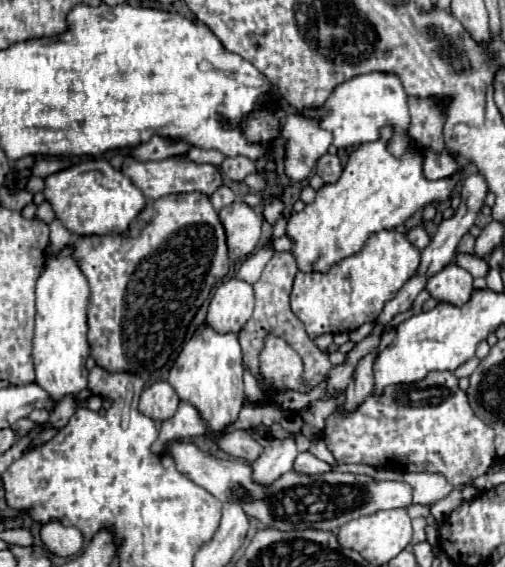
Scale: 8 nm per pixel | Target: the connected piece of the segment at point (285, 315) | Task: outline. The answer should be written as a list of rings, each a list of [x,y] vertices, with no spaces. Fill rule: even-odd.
[[[274,253],[274,257],[266,263],[260,279],[254,283],[254,293],[256,293],[256,307],[252,317],[248,319],[248,323],[240,329],[238,337],[240,337],[240,345],[242,345],[242,353],[244,353],[244,365],[248,365],[252,369],[254,375],[258,375],[258,353],[262,349],[262,341],[266,333],[274,333],[282,339],[286,339],[304,359],[306,365],[306,383],[310,387],[316,387],[330,371],[330,361],[328,355],[324,351],[320,351],[308,337],[302,321],[292,313],[290,309],[290,291],[292,291],[292,281],[296,275],[296,261],[292,257],[292,253]]]

